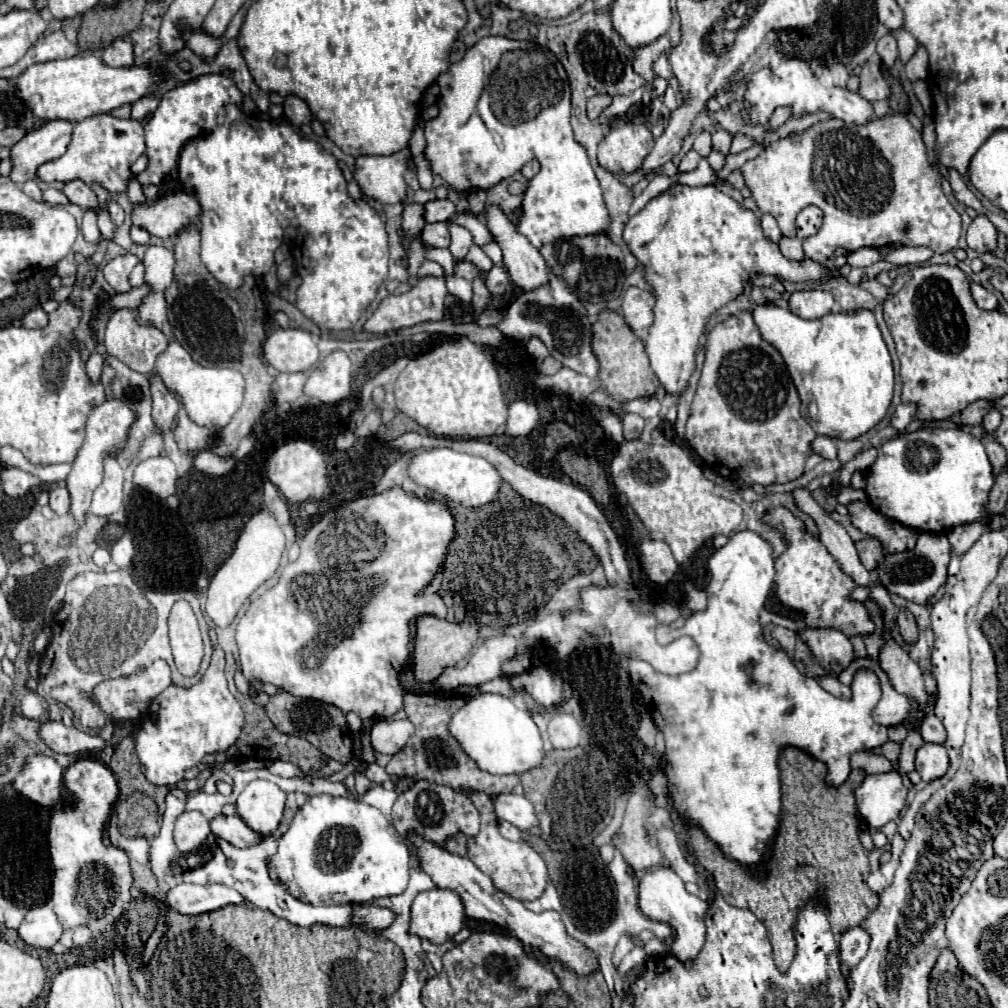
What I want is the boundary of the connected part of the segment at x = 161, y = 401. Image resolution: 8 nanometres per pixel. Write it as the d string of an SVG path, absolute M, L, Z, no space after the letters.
M150 374L150 392L152 392L152 418L160 430L168 430L174 416L178 414L178 402L170 396L168 388L164 386L162 378L158 374Z

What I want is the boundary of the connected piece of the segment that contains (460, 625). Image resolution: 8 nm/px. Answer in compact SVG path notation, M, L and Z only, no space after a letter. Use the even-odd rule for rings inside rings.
M422 616L416 622L416 640L414 640L414 676L420 682L434 680L446 666L456 666L464 660L474 644L480 638L480 624L474 616L464 618L462 622L448 622L436 616Z

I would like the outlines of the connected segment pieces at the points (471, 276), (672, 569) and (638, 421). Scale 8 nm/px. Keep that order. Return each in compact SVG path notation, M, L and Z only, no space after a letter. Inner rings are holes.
M468 260L456 262L454 274L456 274L456 276L462 276L462 278L466 278L466 280L476 280L476 278L480 278L480 270L478 270L472 262L468 262Z
M648 540L648 542L642 542L638 550L650 580L656 584L668 584L678 570L678 564L672 556L670 546L662 540Z
M626 414L622 418L622 424L624 424L624 436L628 440L636 440L642 436L642 430L644 430L644 418L638 416L638 414Z

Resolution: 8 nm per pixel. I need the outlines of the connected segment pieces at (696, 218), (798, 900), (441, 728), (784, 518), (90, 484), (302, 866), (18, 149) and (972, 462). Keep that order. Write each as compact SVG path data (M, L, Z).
M672 186L654 200L650 200L636 216L632 216L624 228L624 242L630 252L644 266L644 278L652 286L652 294L656 298L654 304L654 324L650 326L646 352L652 364L654 374L658 376L664 390L672 396L682 396L690 376L696 370L696 350L700 344L700 336L706 332L710 316L744 294L748 282L758 274L770 274L776 278L784 278L790 282L804 280L822 280L826 276L848 276L851 266L842 266L836 270L828 270L824 264L816 264L810 258L806 262L792 262L780 254L776 242L768 240L762 232L762 226L756 214L736 202L732 196L720 192L716 186Z
M786 746L780 752L778 766L782 782L782 818L770 846L770 856L766 858L766 876L754 876L740 862L726 858L720 846L712 842L698 826L688 828L688 834L696 860L708 872L712 872L724 900L728 900L732 906L748 908L764 922L774 948L776 966L786 972L796 952L792 932L796 912L800 904L820 890L820 886L826 886L830 920L836 934L844 934L848 928L854 928L866 920L876 908L878 896L866 884L870 876L870 862L868 852L860 844L858 808L854 796L854 790L860 786L866 772L852 770L846 782L840 786L828 786L824 784L824 776L828 772L826 764L794 746Z
M406 694L404 696L404 710L408 714L408 720L416 726L416 734L412 740L408 740L406 748L392 756L392 760L386 766L386 772L390 776L410 776L416 780L432 780L436 784L444 784L450 788L468 788L468 790L480 790L488 796L498 796L502 792L512 792L514 786L520 782L516 774L508 776L496 776L490 772L480 770L468 756L464 756L462 748L456 744L456 740L448 732L448 722L452 714L462 706L462 698L442 698L436 702L434 694Z
M774 508L766 514L766 522L784 530L784 536L788 538L788 550L776 558L776 596L780 602L790 608L800 608L806 614L810 628L840 628L846 636L872 632L874 622L870 622L866 608L848 598L856 586L854 580L840 570L822 542L804 532L804 524L786 508Z
M106 400L104 404L96 406L90 412L88 422L86 422L86 440L84 440L76 460L72 462L72 470L66 478L66 486L68 486L68 492L70 492L70 500L72 500L70 516L72 516L72 520L76 522L78 528L84 526L86 516L88 516L88 508L90 508L90 502L92 502L92 494L102 482L102 458L106 454L118 452L118 448L126 440L126 434L128 434L128 428L130 428L132 422L134 422L134 412L128 408L128 404L124 400L122 402L120 400Z
M312 796L296 812L288 832L280 838L270 872L288 884L298 900L340 906L360 904L384 896L398 896L408 884L410 854L404 838L380 810L348 798Z
M48 120L40 128L34 128L18 144L12 146L14 168L10 178L18 184L26 182L34 176L34 170L40 164L62 156L70 144L70 138L72 122L68 120Z
M922 428L896 436L878 448L878 458L866 476L870 504L894 522L918 532L944 534L956 526L984 522L994 470L982 442L966 430Z

